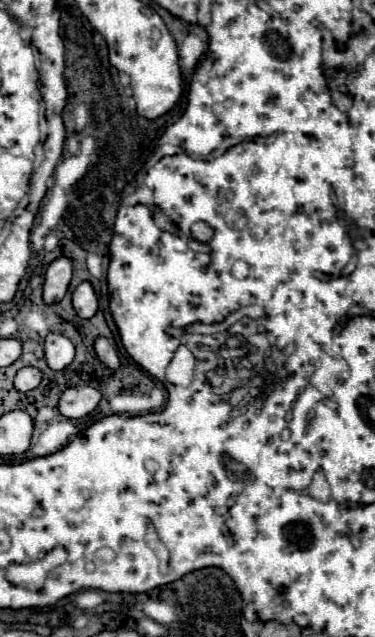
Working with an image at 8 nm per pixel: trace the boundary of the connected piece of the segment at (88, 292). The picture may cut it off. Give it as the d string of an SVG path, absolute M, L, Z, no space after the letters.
M83 281L73 291L73 307L79 317L91 319L97 313L97 295L89 281Z

